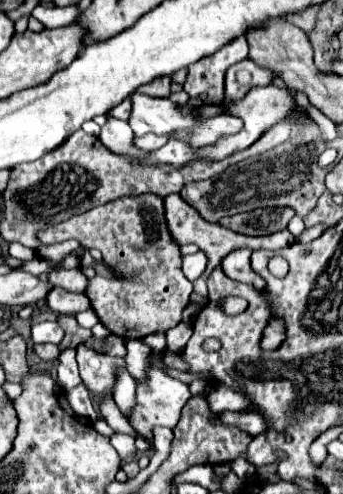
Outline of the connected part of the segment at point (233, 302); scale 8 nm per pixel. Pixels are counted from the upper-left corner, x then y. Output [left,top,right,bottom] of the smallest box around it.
[220,297,246,315]

